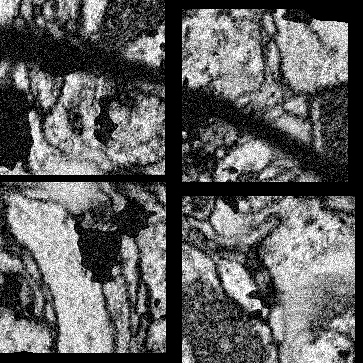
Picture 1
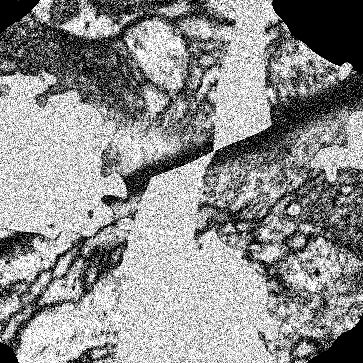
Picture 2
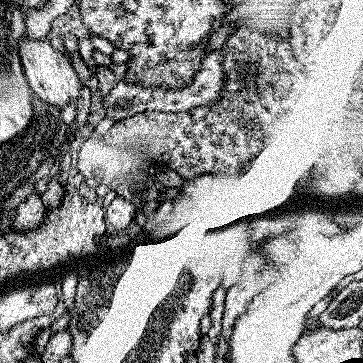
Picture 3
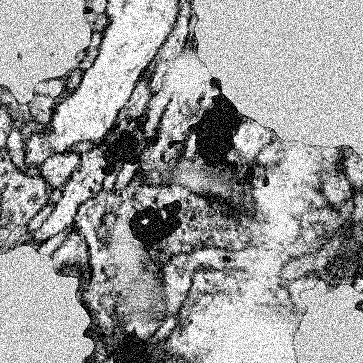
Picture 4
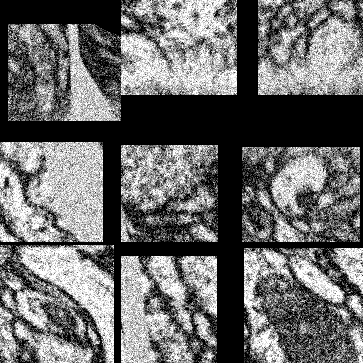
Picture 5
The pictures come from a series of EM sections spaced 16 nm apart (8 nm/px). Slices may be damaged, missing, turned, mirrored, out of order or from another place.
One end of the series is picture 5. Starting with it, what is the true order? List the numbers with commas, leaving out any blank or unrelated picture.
5, 1, 4, 3, 2

